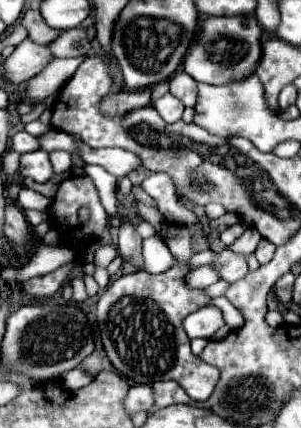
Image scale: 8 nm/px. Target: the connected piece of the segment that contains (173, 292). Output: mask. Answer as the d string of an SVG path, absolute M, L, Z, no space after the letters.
M203 222L175 224L171 236L165 240L169 252L175 258L175 266L161 274L135 272L113 280L97 302L97 322L101 328L101 340L111 364L137 384L155 384L161 380L175 380L193 400L207 400L217 384L219 370L201 362L191 352L189 336L183 330L183 320L193 310L199 310L211 302L205 290L187 286L185 276L191 272L189 258L197 254L193 240Z

